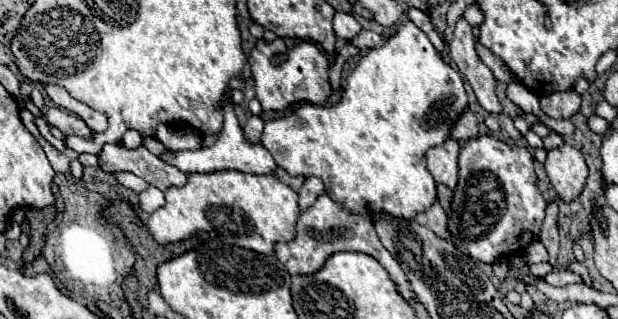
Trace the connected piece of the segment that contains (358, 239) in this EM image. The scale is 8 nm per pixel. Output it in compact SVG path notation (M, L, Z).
M320 195L310 209L302 211L302 215L298 219L298 233L296 233L294 241L276 245L276 257L288 269L290 275L316 273L324 265L324 261L336 251L358 251L358 253L366 253L366 255L374 257L388 271L390 279L396 283L398 293L406 301L416 299L416 293L412 293L412 285L410 285L408 277L404 275L404 271L400 269L400 263L388 253L388 249L384 249L370 219L366 219L362 213L346 211L340 203L332 201L328 195Z

